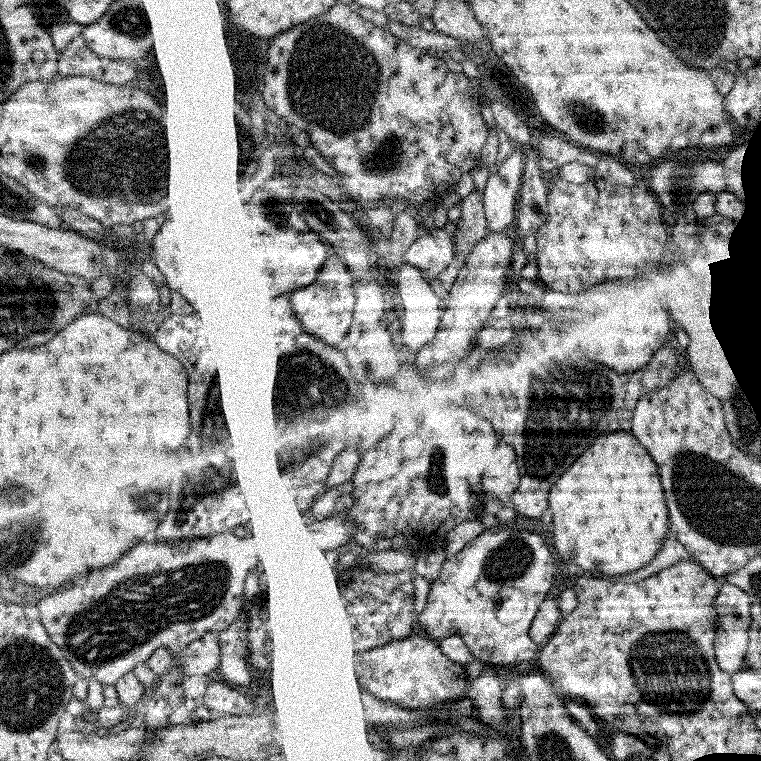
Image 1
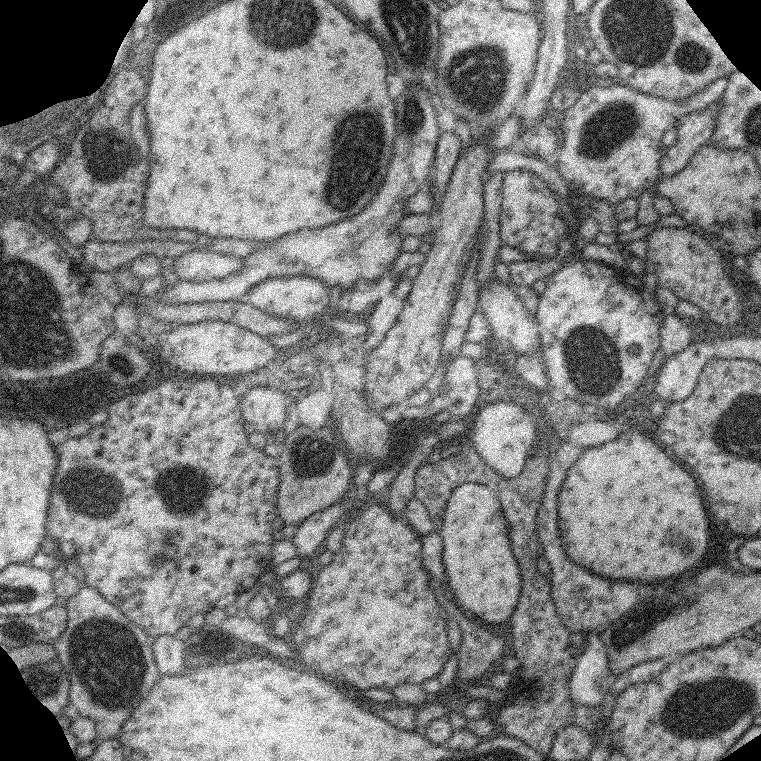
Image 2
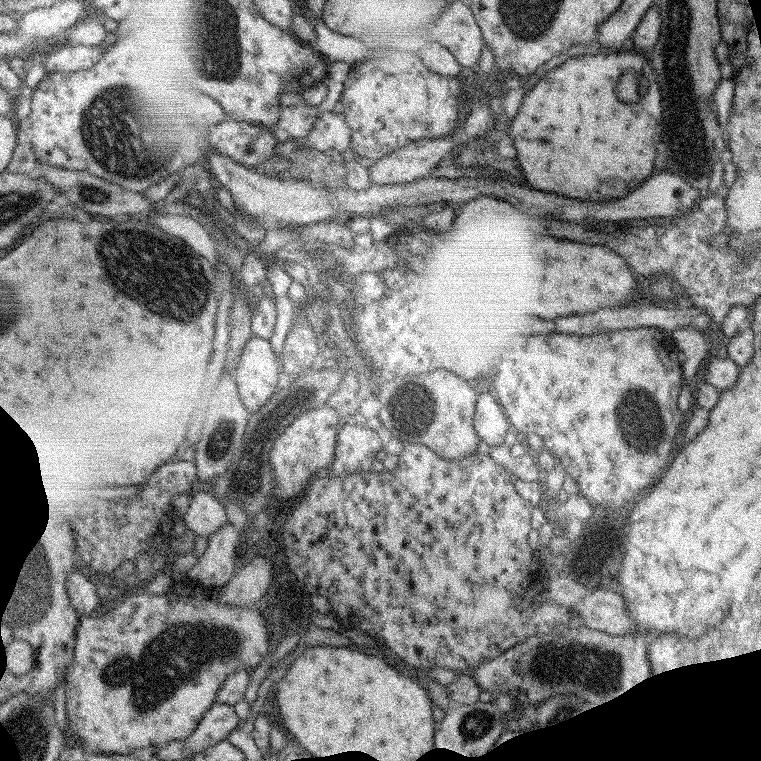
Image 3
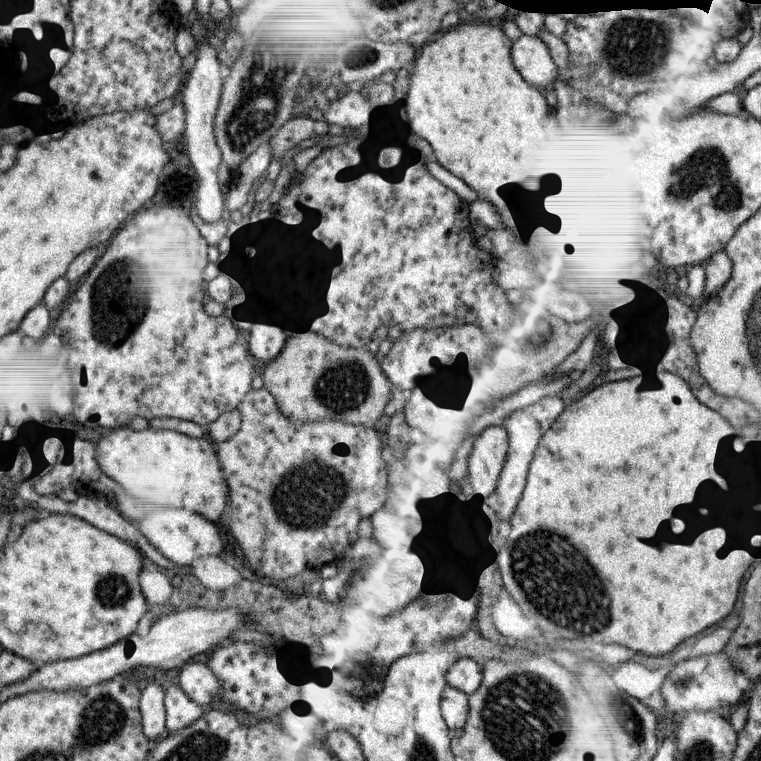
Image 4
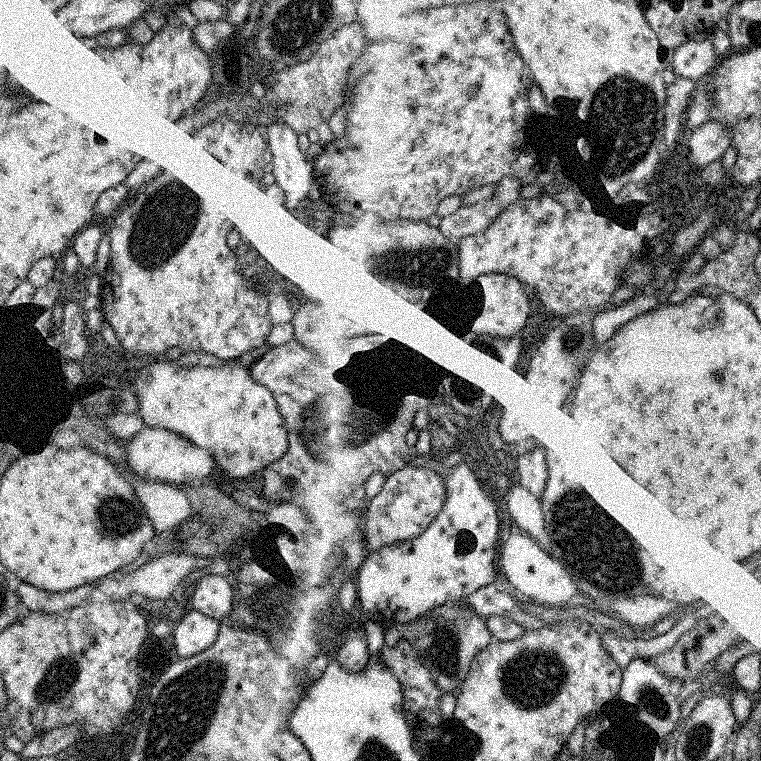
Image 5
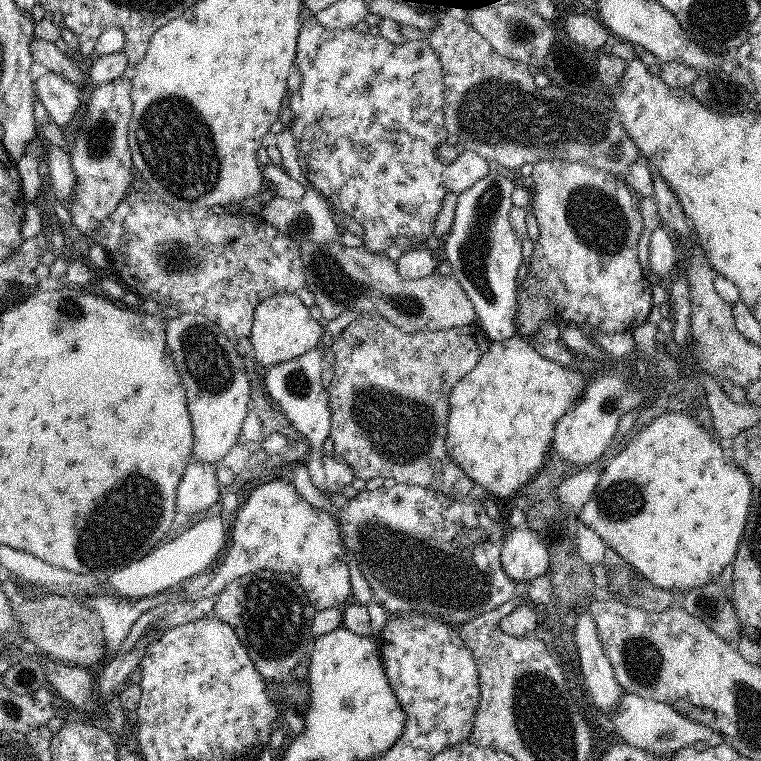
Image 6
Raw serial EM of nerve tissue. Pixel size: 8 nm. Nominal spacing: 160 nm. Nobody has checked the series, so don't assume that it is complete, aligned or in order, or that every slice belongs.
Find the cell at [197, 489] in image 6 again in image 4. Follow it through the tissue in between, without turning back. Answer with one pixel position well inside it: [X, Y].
[526, 426]

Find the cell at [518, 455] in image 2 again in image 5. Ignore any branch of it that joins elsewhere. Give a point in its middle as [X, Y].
[156, 455]

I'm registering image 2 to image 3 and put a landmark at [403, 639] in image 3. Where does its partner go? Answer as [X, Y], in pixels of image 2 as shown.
[87, 497]

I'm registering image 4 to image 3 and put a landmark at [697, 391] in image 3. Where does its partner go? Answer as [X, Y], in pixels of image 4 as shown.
[56, 309]

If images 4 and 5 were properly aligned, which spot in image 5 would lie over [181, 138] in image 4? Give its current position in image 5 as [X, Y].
[248, 46]

